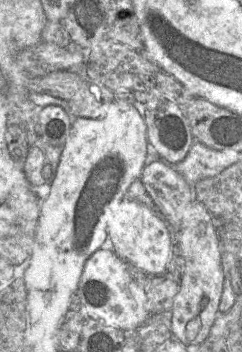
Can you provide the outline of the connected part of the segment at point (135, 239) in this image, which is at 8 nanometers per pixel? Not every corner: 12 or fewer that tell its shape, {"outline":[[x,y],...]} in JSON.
{"outline":[[125,198],[110,223],[114,252],[150,276],[167,272],[171,228]]}

